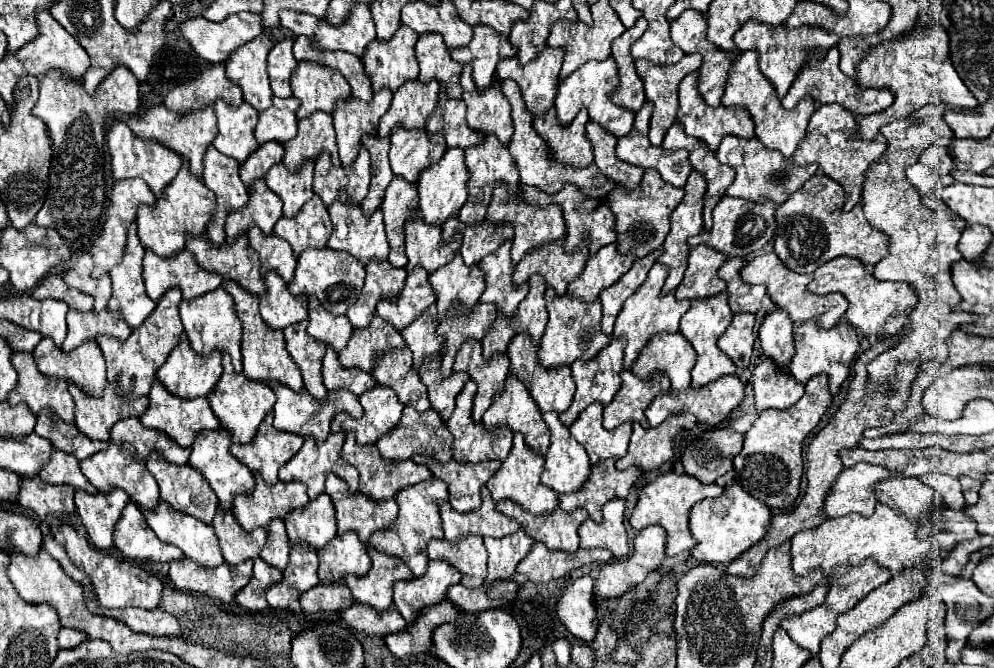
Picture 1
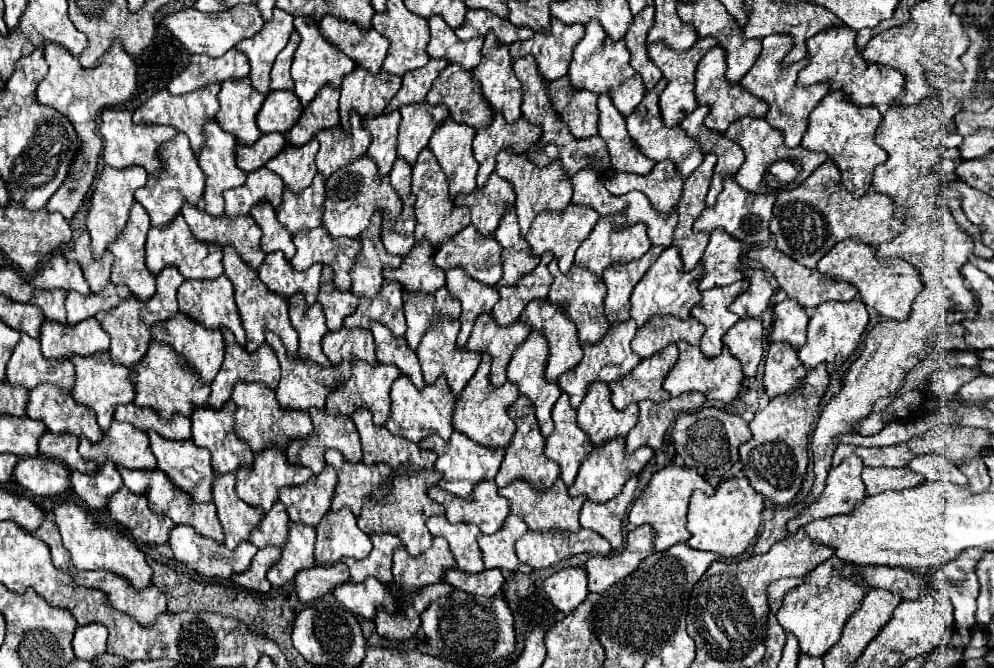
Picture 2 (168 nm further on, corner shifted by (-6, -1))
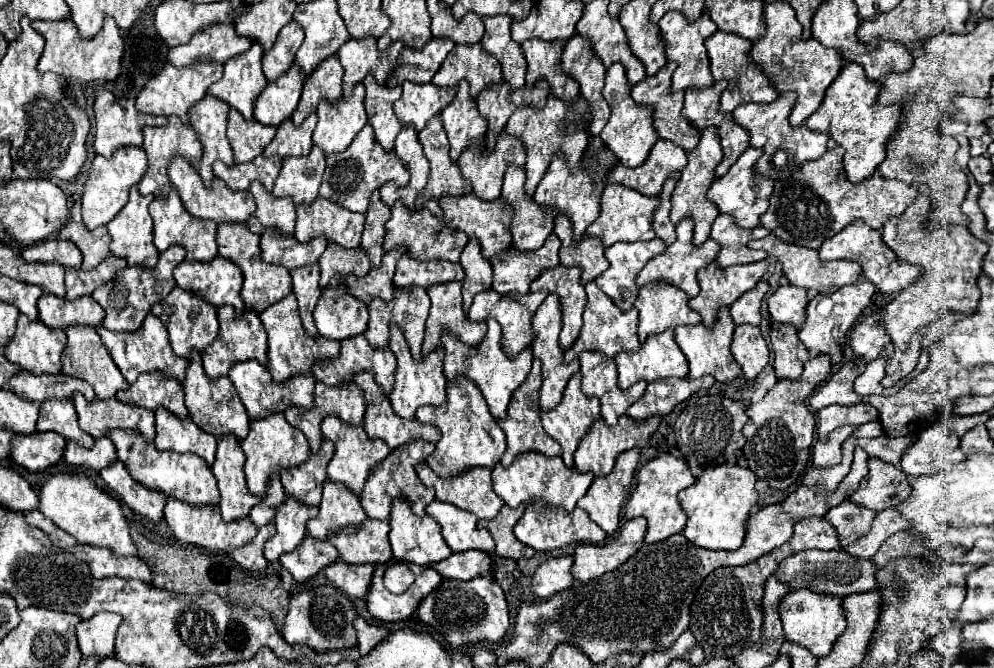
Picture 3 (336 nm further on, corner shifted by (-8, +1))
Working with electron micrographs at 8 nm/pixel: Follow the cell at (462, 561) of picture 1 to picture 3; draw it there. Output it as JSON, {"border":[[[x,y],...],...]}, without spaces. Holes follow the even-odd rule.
{"border":[[[438,500],[426,506],[426,514],[432,516],[442,526],[442,536],[452,552],[464,550],[482,550],[494,552],[492,536],[482,528],[478,528],[478,518],[458,506],[442,504]]]}

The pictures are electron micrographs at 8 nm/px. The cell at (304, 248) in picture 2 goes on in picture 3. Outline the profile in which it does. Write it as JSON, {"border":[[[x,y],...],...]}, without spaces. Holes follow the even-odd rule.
{"border":[[[318,198],[310,208],[296,208],[296,240],[308,244],[312,238],[324,236],[328,242],[344,248],[358,248],[364,226],[364,216],[354,216],[330,204],[330,200]]]}

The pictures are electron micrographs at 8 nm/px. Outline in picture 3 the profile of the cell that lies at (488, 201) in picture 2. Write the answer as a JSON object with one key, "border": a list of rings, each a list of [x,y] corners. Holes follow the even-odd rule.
{"border":[[[506,132],[498,136],[494,152],[482,152],[482,156],[474,156],[474,152],[466,152],[462,160],[458,160],[458,168],[466,180],[472,182],[474,194],[480,200],[496,200],[500,196],[502,178],[508,166],[524,168],[526,156],[522,156],[522,148],[518,148],[518,140],[510,140]]]}

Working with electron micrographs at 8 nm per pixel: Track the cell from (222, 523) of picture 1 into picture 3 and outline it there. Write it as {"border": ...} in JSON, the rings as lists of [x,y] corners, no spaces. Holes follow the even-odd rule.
{"border":[[[226,436],[226,440],[218,440],[212,474],[218,480],[218,488],[222,496],[220,512],[226,522],[236,522],[246,518],[250,510],[260,502],[258,496],[250,496],[246,492],[242,464],[244,464],[244,456],[238,440],[234,440],[234,436]]]}

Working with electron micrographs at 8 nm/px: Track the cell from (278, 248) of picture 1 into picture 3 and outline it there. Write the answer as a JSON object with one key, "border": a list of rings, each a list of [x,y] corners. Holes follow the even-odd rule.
{"border":[[[252,184],[250,192],[256,200],[256,214],[254,220],[250,220],[248,224],[250,232],[262,236],[266,230],[274,228],[280,232],[280,236],[294,236],[294,222],[296,222],[294,204],[290,204],[290,200],[274,198],[260,184]]]}

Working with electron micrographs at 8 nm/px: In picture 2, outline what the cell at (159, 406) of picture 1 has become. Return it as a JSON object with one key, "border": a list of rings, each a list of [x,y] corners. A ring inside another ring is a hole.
{"border":[[[150,340],[146,356],[130,368],[130,378],[136,390],[134,404],[154,408],[162,418],[172,418],[176,412],[190,416],[196,406],[208,406],[210,388],[204,386],[204,382],[200,382],[192,370],[184,370],[184,362],[172,354],[170,346],[164,346],[156,340]]]}

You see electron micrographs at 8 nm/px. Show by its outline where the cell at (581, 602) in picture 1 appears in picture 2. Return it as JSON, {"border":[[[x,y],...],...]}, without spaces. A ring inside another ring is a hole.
{"border":[[[564,568],[544,582],[544,592],[556,610],[570,614],[588,596],[588,578],[584,568]]]}

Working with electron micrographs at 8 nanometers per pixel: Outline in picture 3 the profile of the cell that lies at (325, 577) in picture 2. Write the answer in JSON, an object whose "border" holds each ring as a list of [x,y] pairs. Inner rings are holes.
{"border":[[[308,534],[298,552],[290,552],[280,560],[280,564],[294,576],[298,584],[310,582],[316,574],[320,574],[326,566],[334,562],[338,562],[336,548],[330,542],[318,544],[318,540],[310,540]]]}

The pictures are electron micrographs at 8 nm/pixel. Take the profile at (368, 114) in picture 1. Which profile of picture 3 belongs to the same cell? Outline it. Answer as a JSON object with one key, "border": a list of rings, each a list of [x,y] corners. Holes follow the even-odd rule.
{"border":[[[350,40],[338,50],[344,68],[344,98],[348,98],[358,82],[374,76],[378,84],[386,84],[392,72],[400,66],[398,58],[404,44],[392,44],[386,52],[376,48],[376,40]]]}

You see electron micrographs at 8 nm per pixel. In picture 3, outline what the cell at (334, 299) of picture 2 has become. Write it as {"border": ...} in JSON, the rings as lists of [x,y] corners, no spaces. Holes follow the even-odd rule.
{"border":[[[328,244],[328,248],[320,256],[320,272],[320,286],[326,288],[330,286],[332,276],[366,276],[366,272],[370,272],[370,262],[360,248],[350,252],[346,248],[338,248],[338,244]]]}

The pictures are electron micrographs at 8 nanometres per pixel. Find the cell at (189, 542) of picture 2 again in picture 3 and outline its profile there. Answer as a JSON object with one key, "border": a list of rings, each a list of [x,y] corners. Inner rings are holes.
{"border":[[[168,498],[166,508],[164,508],[164,520],[168,522],[170,530],[174,532],[174,536],[180,542],[194,544],[194,546],[200,546],[200,548],[210,550],[210,552],[242,548],[242,546],[250,544],[258,532],[254,528],[254,524],[250,522],[250,518],[238,520],[238,524],[226,524],[222,520],[222,516],[218,514],[218,508],[190,508],[190,504],[182,504],[180,500],[170,500],[170,498]]]}

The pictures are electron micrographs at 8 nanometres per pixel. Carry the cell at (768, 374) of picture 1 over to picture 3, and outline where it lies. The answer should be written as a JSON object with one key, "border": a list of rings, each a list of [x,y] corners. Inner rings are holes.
{"border":[[[776,324],[770,332],[770,342],[774,350],[774,372],[778,380],[798,378],[802,374],[804,364],[810,360],[806,348],[798,340],[798,330],[788,324]]]}

